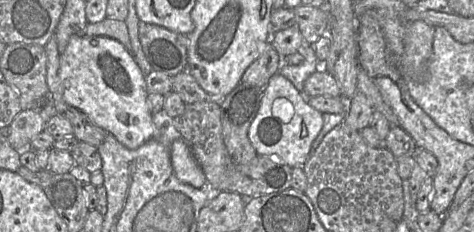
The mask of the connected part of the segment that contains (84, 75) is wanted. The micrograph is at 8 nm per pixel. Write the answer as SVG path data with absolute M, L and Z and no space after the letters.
M72 35L68 41L65 51L60 54L59 76L62 84L62 93L64 101L86 114L97 126L104 129L107 134L112 134L121 144L128 149L137 149L156 135L156 127L152 120L152 114L147 106L147 89L145 77L136 63L130 50L127 50L119 41L105 36L78 36Z

